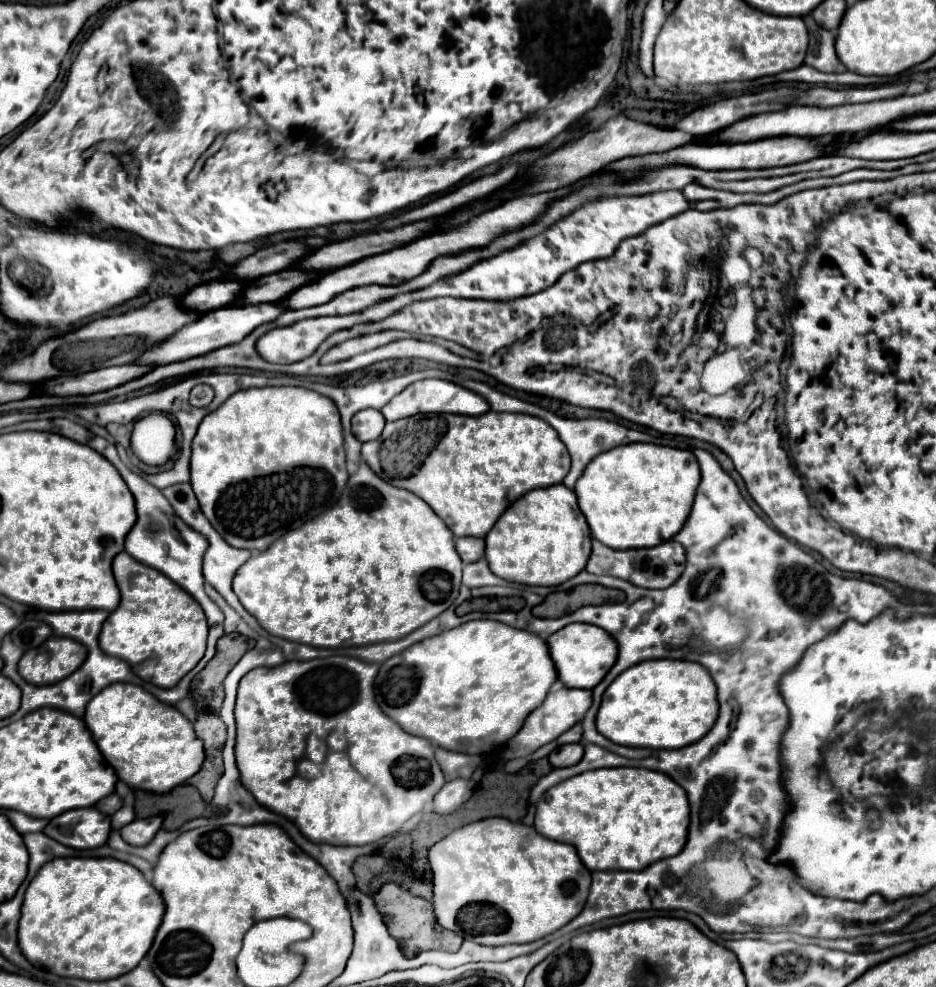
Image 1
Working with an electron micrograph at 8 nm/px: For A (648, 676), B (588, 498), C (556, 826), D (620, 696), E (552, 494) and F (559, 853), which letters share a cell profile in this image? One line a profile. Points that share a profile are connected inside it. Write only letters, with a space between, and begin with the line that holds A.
A D
B
C
E
F

